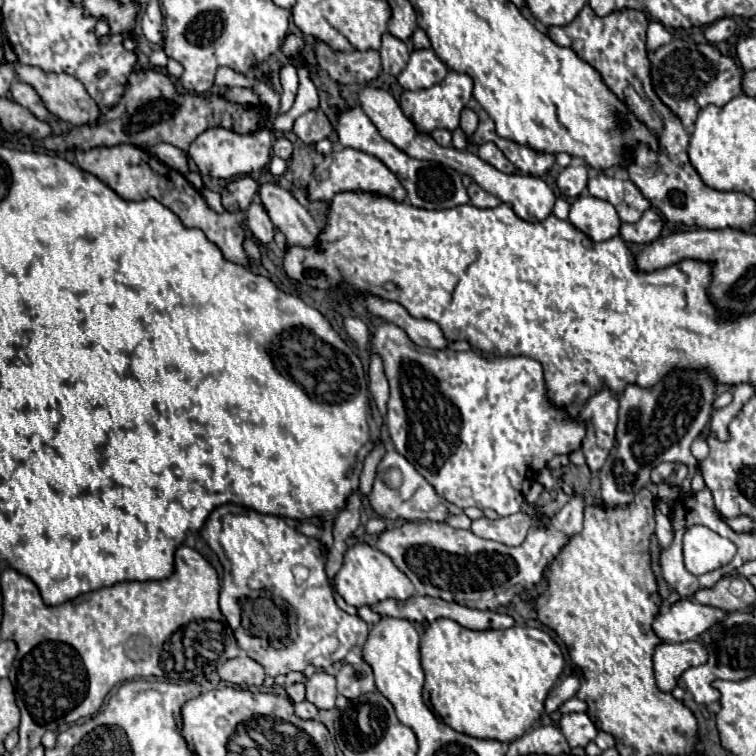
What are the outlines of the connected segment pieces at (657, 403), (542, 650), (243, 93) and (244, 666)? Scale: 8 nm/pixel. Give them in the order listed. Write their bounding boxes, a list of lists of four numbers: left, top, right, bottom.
[[599,368,717,506],[421,618,565,742],[221,88,259,106],[219,654,265,688]]

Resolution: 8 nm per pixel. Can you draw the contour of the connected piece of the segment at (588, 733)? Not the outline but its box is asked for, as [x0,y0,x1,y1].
[559,714,599,748]

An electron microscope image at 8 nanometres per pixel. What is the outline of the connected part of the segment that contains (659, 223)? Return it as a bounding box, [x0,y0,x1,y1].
[621,210,663,244]

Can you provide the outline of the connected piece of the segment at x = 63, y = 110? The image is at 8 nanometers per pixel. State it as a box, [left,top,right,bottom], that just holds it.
[15,62,99,124]

